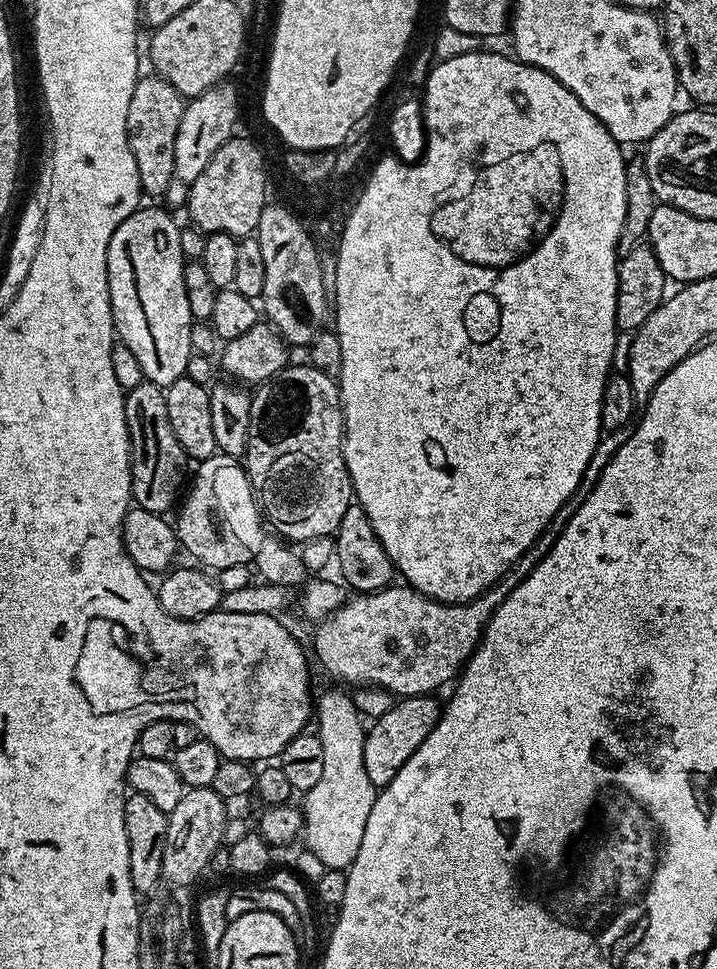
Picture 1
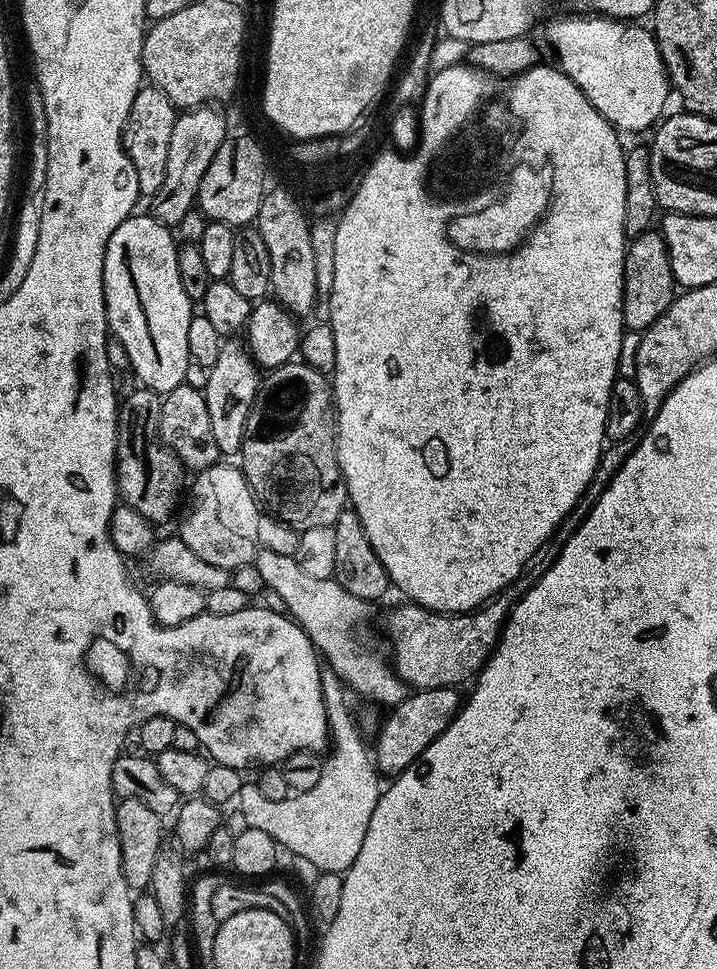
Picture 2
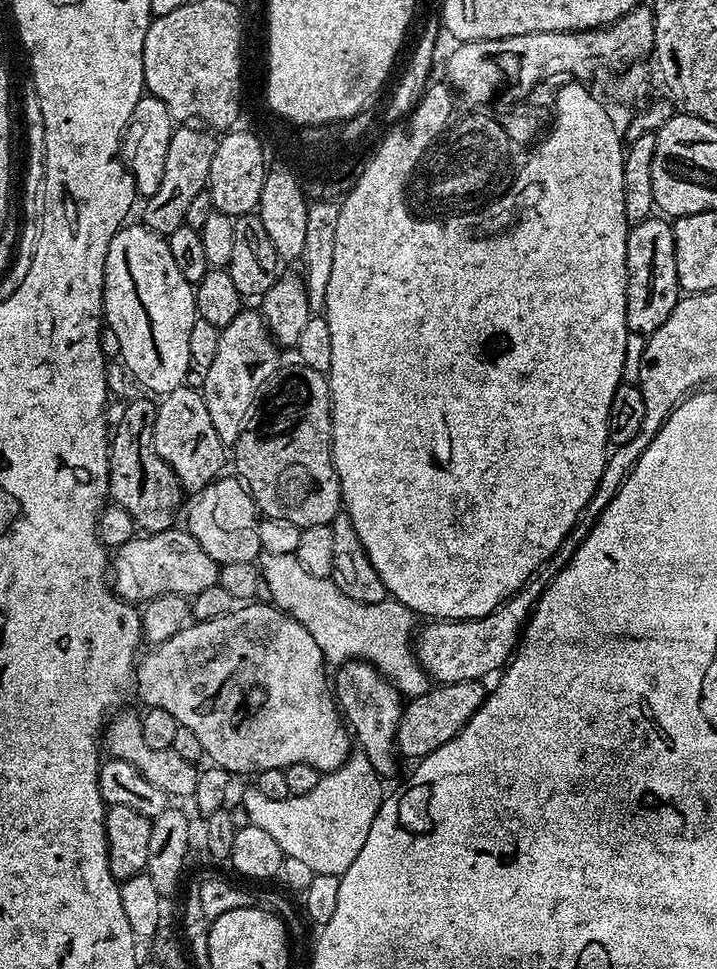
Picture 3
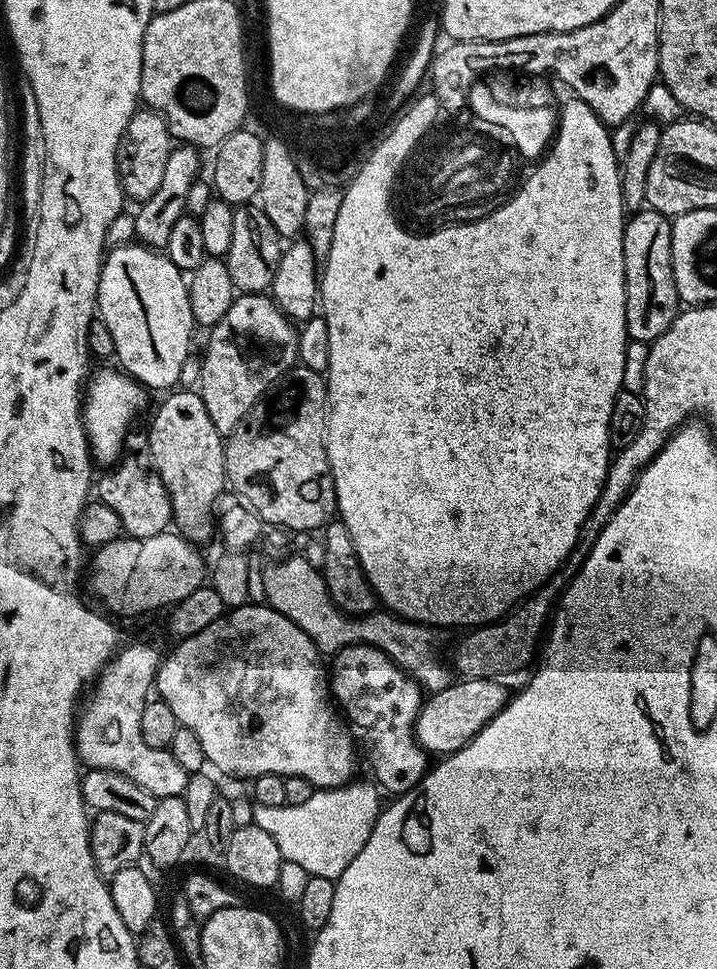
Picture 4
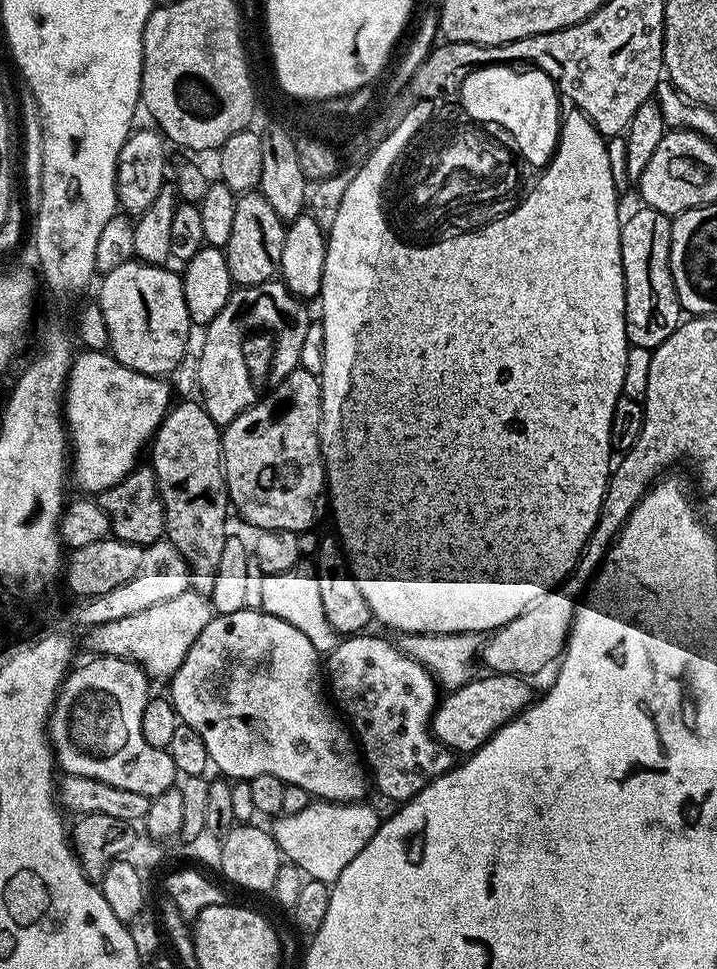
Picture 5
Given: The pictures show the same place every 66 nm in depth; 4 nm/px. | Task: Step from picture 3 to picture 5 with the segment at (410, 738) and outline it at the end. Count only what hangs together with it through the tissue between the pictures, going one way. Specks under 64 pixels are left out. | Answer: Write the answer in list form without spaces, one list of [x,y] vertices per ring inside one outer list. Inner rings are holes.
[[[484,674],[484,677],[473,678],[466,686],[462,686],[458,690],[447,693],[437,703],[436,713],[432,716],[432,735],[445,748],[453,753],[471,754],[481,748],[489,738],[502,725],[509,724],[518,713],[524,711],[534,699],[534,693],[528,689],[529,681],[518,676],[497,676],[495,674]]]

